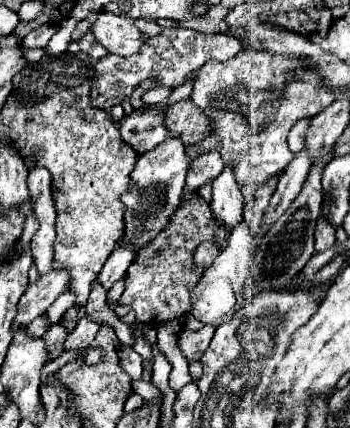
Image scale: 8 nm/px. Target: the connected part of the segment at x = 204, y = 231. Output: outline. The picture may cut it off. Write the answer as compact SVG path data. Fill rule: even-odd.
M193 192L191 196L181 200L181 204L169 216L169 224L159 232L159 236L137 250L133 264L127 270L125 292L119 304L129 304L137 314L137 322L143 324L161 324L185 316L191 310L191 292L197 288L203 274L203 268L193 262L193 248L203 240L213 238L219 242L219 246L225 248L225 228L217 230L217 224L213 224L209 202Z

